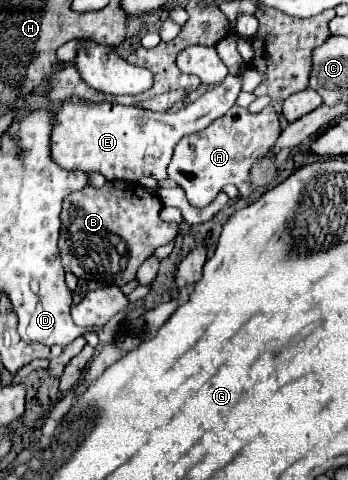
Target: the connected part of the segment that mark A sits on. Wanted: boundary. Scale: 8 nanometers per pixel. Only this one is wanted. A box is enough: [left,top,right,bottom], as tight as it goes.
[167,105,279,209]

